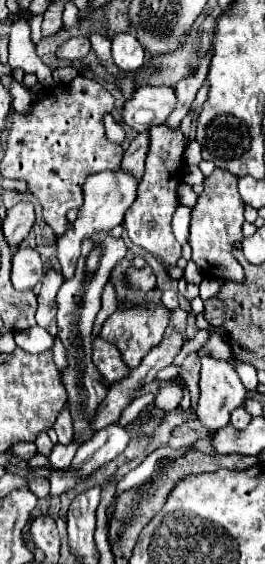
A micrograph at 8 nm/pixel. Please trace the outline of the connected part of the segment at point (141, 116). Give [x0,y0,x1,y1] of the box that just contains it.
[123,85,177,133]

